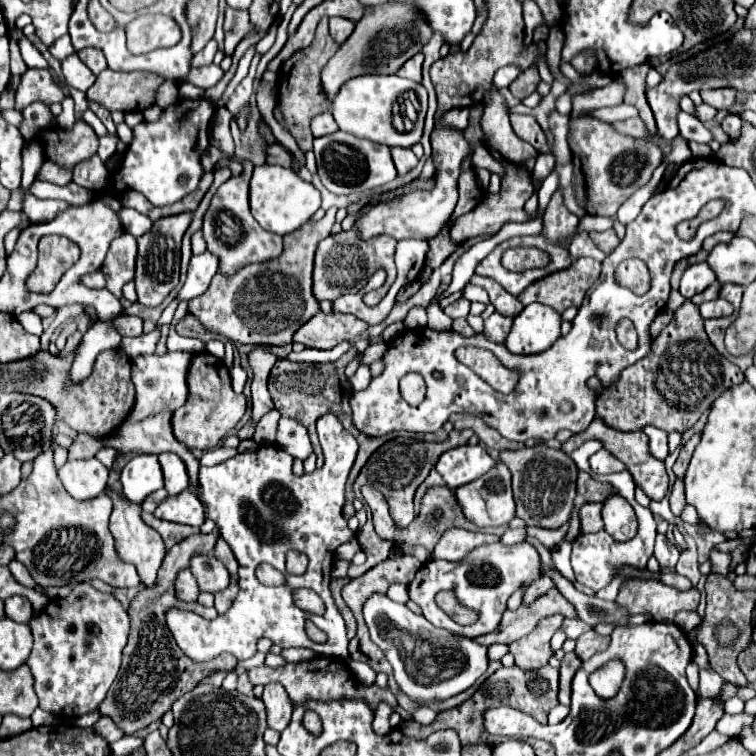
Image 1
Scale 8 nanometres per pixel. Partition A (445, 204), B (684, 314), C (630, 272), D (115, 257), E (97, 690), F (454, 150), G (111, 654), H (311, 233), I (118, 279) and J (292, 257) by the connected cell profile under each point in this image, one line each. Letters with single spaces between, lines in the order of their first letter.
A F
B
C
D I
E G
H J

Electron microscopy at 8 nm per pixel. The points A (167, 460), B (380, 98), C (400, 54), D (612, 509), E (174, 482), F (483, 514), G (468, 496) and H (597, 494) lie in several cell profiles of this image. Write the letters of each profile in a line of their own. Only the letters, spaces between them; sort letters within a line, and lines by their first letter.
A E
B
C
D
F G
H

